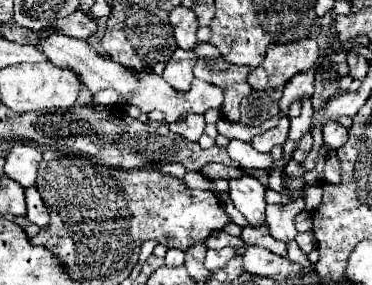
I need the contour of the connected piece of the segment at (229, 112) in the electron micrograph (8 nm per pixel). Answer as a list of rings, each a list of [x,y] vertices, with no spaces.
[[[198,43],[194,47],[194,53],[198,55],[196,67],[194,67],[194,77],[208,81],[212,85],[218,85],[224,95],[224,107],[222,107],[222,115],[228,121],[238,123],[240,121],[240,99],[244,99],[244,95],[248,95],[252,91],[252,87],[248,85],[246,77],[248,77],[248,67],[244,65],[232,65],[228,61],[224,61],[218,55],[218,49],[212,47],[210,43]]]

